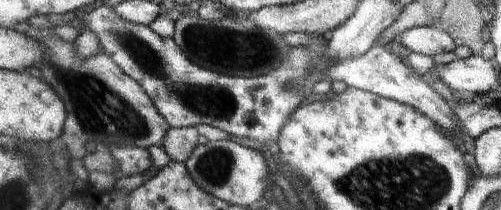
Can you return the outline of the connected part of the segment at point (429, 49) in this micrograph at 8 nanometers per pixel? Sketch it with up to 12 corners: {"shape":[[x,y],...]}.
{"shape":[[437,26],[408,29],[399,42],[431,57],[456,48]]}

